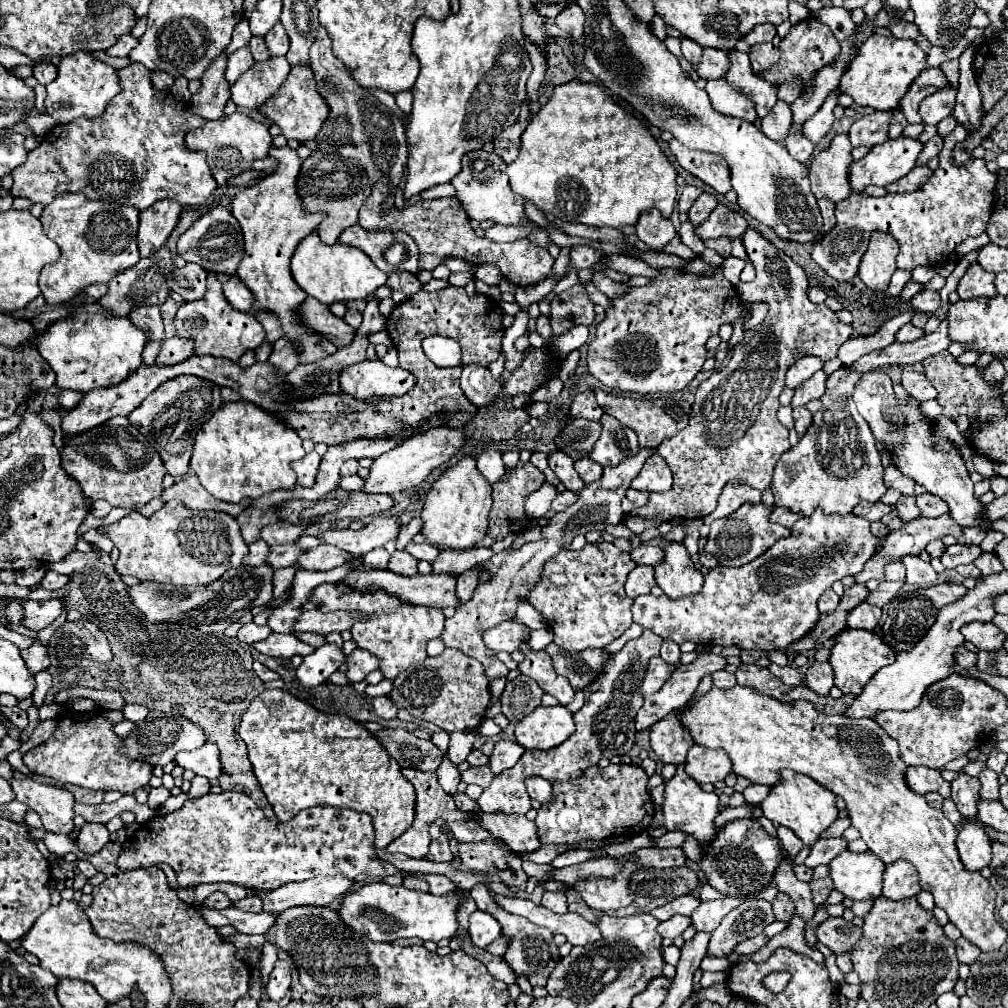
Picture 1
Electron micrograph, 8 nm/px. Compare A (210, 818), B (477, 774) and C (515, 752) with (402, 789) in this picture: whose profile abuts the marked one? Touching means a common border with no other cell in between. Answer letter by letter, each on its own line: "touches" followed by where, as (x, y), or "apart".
A: touches (352, 810)
B: apart
C: apart

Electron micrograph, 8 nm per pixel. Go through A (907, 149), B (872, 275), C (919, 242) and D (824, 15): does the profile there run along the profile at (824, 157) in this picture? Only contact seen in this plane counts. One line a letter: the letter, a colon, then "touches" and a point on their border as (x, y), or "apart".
A: touches (848, 177)
B: apart
C: touches (845, 198)
D: apart

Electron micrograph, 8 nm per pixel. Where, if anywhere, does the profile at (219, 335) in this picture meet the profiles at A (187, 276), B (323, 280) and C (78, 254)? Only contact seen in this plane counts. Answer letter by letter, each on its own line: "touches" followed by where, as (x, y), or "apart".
A: touches (204, 293)
B: apart
C: apart

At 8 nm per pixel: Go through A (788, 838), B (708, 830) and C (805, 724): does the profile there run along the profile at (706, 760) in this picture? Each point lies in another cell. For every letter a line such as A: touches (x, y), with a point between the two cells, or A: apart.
A: apart
B: touches (690, 775)
C: touches (717, 749)

